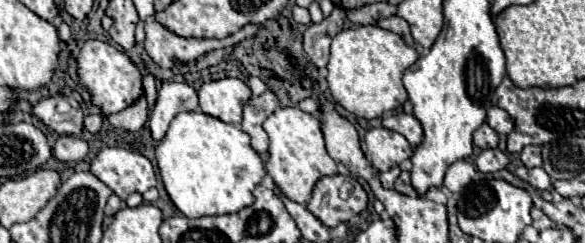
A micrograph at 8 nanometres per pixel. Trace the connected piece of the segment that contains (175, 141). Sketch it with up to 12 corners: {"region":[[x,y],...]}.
{"region":[[181,112],[157,144],[187,218],[255,202],[267,174],[249,136]]}

